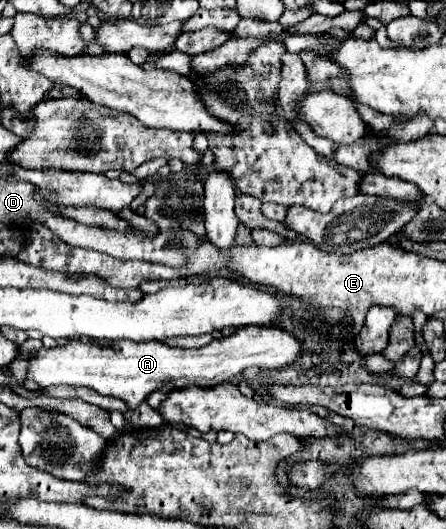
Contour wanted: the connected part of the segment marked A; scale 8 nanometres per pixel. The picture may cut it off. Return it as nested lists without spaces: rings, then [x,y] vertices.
[[[241,327],[233,335],[211,341],[201,349],[177,349],[163,345],[159,341],[149,343],[113,343],[111,347],[97,347],[93,343],[71,341],[63,347],[45,349],[41,347],[37,357],[29,361],[27,377],[39,387],[51,385],[71,385],[71,387],[91,387],[101,395],[111,395],[127,403],[129,409],[137,409],[143,399],[163,385],[171,383],[175,387],[187,385],[217,385],[223,381],[233,381],[247,367],[259,367],[261,371],[285,369],[299,361],[305,347],[299,339],[279,327]]]

